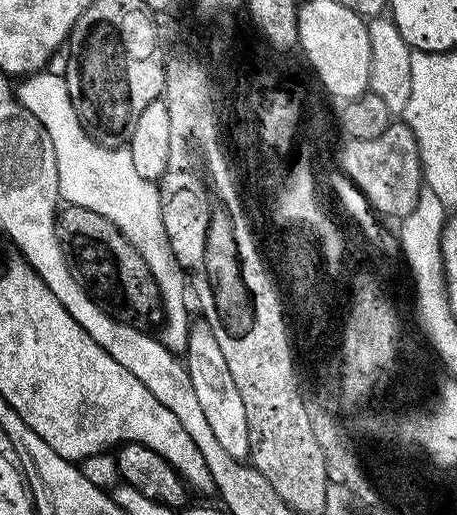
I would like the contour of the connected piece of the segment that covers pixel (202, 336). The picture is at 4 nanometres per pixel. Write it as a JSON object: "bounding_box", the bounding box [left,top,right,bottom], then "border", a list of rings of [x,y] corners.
{"bounding_box":[184,322,250,461],"border":[[[198,322],[189,329],[187,348],[184,353],[186,369],[190,371],[192,386],[196,390],[196,398],[200,398],[200,407],[204,410],[204,418],[208,418],[208,426],[212,426],[212,434],[216,434],[216,442],[232,454],[232,458],[245,461],[250,454],[248,438],[248,418],[244,414],[244,402],[236,390],[236,382],[232,382],[232,374],[228,370],[228,362],[224,362],[224,353],[205,322]]]}

